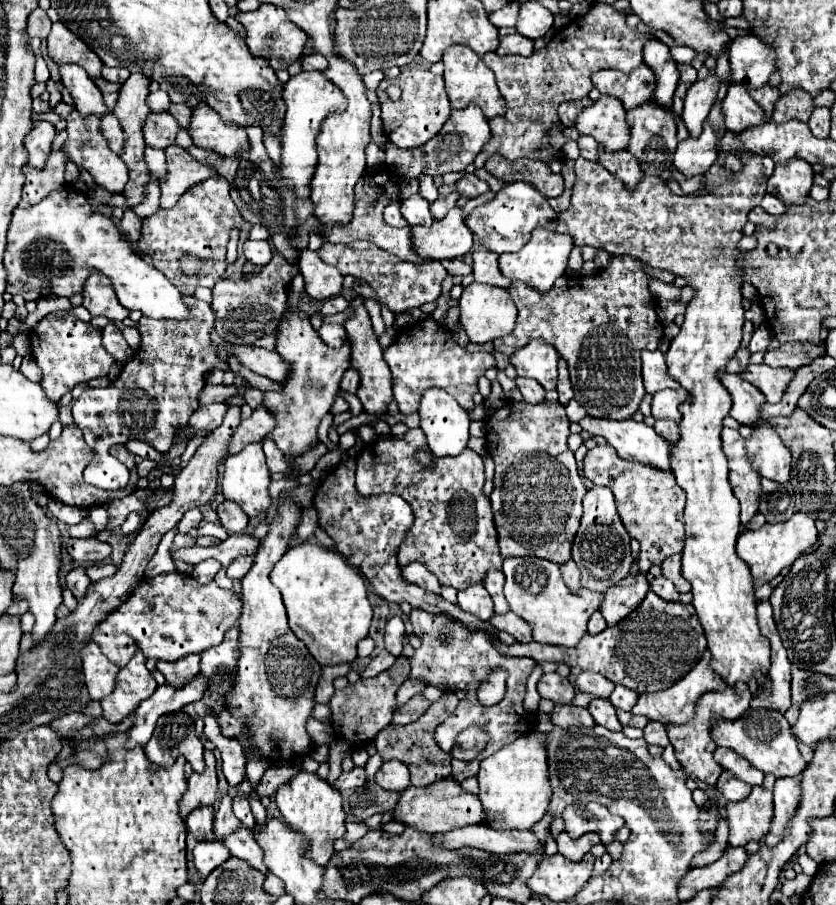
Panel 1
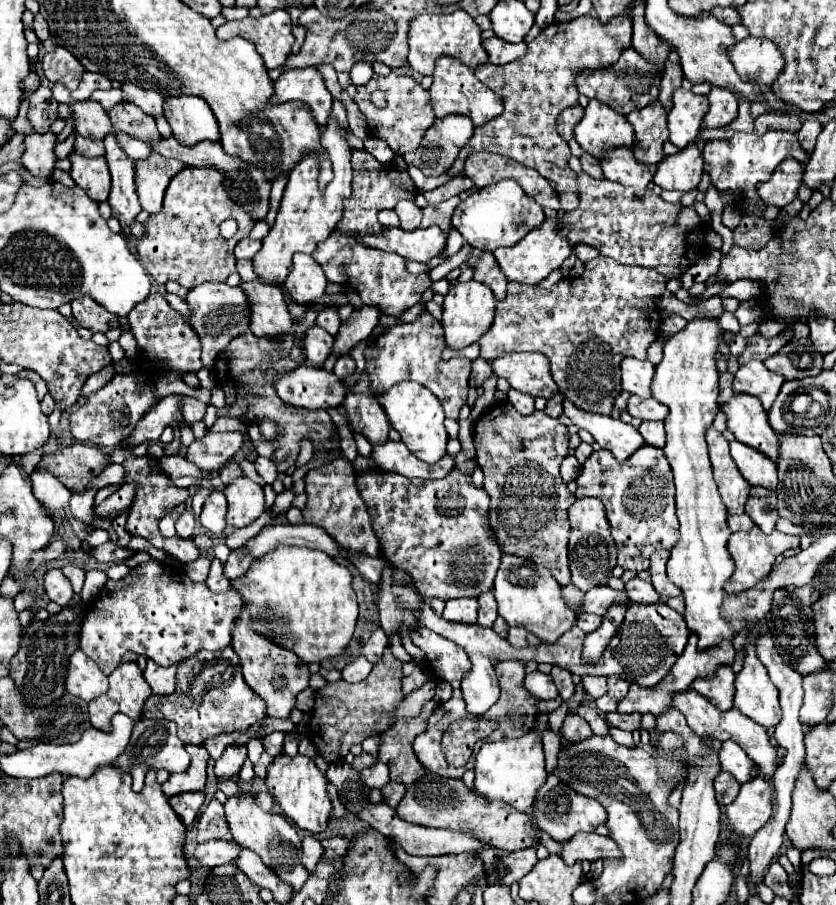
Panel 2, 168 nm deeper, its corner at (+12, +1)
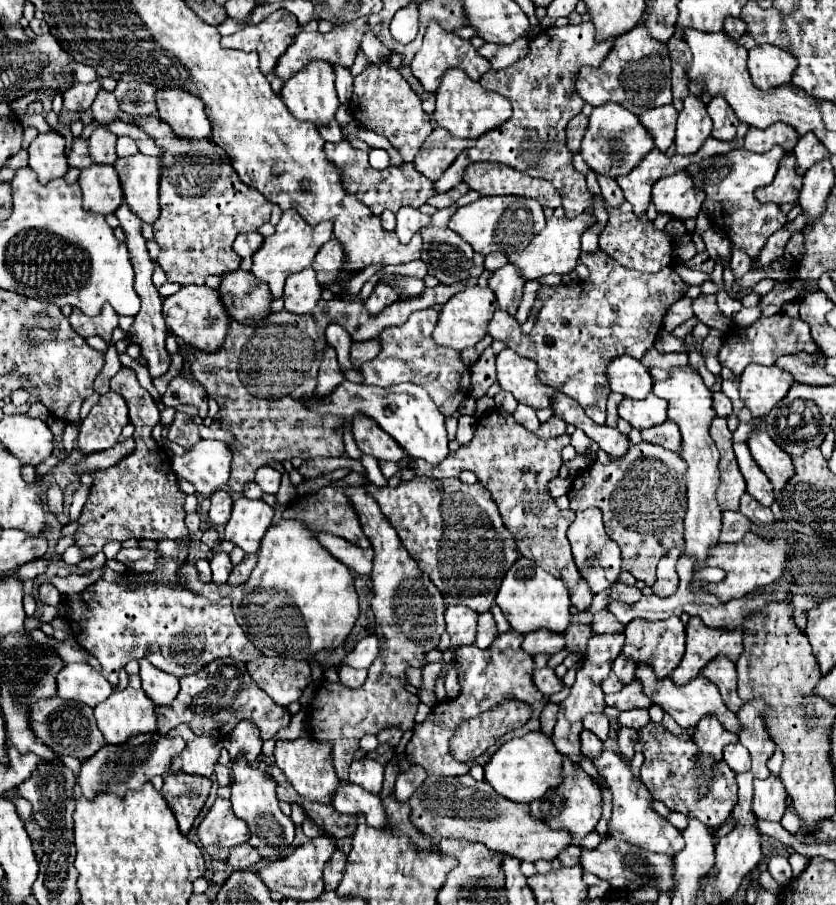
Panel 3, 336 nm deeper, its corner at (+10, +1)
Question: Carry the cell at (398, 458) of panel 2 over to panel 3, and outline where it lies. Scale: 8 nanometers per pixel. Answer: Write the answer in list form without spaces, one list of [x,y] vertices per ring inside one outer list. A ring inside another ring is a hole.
[[[483,417],[475,427],[475,435],[469,445],[449,452],[436,465],[411,459],[411,469],[415,475],[427,475],[433,479],[458,478],[463,469],[475,471],[479,483],[491,491],[505,527],[511,535],[515,535],[517,551],[543,569],[551,571],[555,577],[563,579],[565,587],[569,589],[571,603],[579,611],[585,611],[591,605],[593,593],[589,593],[589,587],[585,585],[585,581],[581,581],[571,555],[571,545],[565,537],[567,527],[575,519],[575,511],[559,509],[549,493],[549,481],[559,475],[559,467],[563,463],[561,449],[569,443],[571,437],[567,433],[563,433],[561,437],[541,439],[533,431],[517,425],[515,419],[513,423],[487,423],[487,417]]]

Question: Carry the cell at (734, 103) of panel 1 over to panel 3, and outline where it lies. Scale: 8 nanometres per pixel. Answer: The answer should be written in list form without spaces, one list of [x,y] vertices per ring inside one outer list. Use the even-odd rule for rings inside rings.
[[[717,95],[707,105],[707,111],[709,111],[709,117],[713,119],[713,133],[711,135],[721,141],[731,141],[737,133],[739,119],[733,113],[733,109],[729,107],[729,103],[721,95]]]

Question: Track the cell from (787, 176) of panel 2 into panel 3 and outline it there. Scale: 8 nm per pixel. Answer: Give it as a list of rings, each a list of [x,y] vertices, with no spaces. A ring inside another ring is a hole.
[[[781,165],[775,179],[773,179],[773,183],[767,185],[767,187],[757,189],[755,197],[761,203],[767,203],[767,201],[773,201],[777,205],[795,203],[797,197],[799,197],[801,185],[803,185],[803,177],[795,169],[789,169],[789,167]]]

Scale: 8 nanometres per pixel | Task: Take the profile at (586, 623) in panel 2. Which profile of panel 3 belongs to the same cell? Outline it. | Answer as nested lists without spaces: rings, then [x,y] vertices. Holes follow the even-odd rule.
[[[605,609],[595,613],[591,627],[593,627],[593,633],[617,633],[617,631],[623,631],[623,625]]]

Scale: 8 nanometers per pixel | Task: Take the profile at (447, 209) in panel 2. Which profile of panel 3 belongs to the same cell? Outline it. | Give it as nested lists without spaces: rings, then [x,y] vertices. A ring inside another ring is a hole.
[[[457,205],[439,209],[437,213],[431,215],[431,223],[427,227],[421,229],[421,237],[423,237],[423,255],[421,261],[427,263],[429,275],[437,277],[443,285],[451,285],[455,281],[467,279],[469,277],[469,269],[473,267],[471,259],[473,259],[473,249],[469,249],[469,245],[465,245],[465,241],[461,241],[461,237],[457,237],[457,233],[453,233],[447,223],[451,219],[451,215],[457,211]]]

